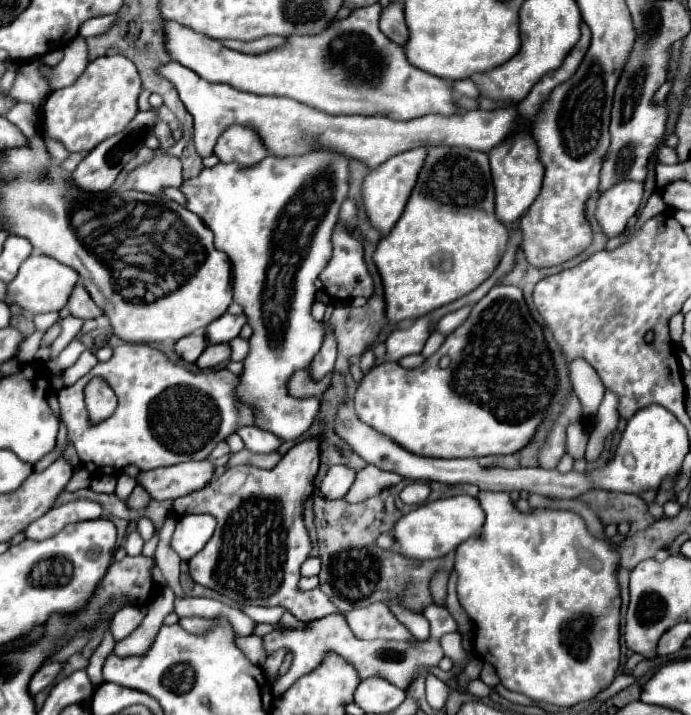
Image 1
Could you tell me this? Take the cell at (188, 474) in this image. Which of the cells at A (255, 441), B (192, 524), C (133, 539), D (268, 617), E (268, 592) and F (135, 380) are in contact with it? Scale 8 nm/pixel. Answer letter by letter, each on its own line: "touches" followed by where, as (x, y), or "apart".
A: apart
B: apart
C: apart
D: apart
E: touches (193, 491)
F: touches (174, 465)

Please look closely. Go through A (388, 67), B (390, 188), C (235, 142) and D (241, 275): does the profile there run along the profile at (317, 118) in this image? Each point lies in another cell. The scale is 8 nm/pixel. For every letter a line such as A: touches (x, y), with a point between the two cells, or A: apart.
A: touches (305, 103)
B: touches (398, 153)
C: touches (243, 125)
D: touches (311, 151)

